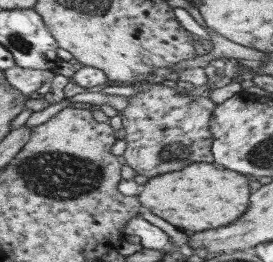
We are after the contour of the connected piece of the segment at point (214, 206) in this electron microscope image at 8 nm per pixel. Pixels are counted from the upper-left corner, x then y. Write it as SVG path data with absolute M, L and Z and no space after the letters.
M191 163L181 171L161 173L140 187L137 198L144 210L159 215L181 230L197 233L213 227L229 225L249 207L252 189L249 179L215 163Z

